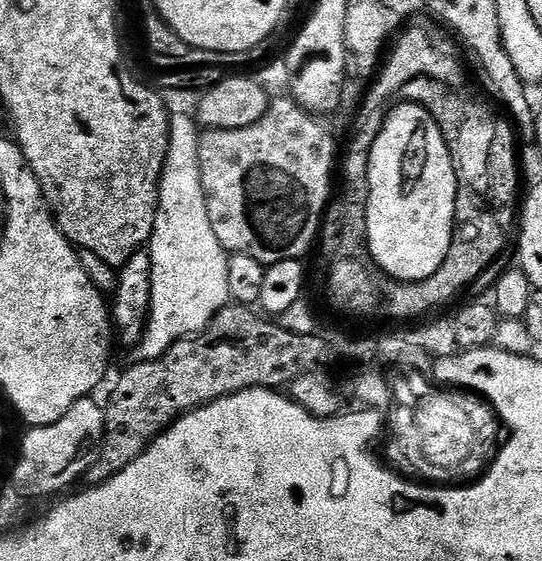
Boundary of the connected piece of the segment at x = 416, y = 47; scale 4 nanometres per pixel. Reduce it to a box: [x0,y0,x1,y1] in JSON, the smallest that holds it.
[358,21,466,121]

